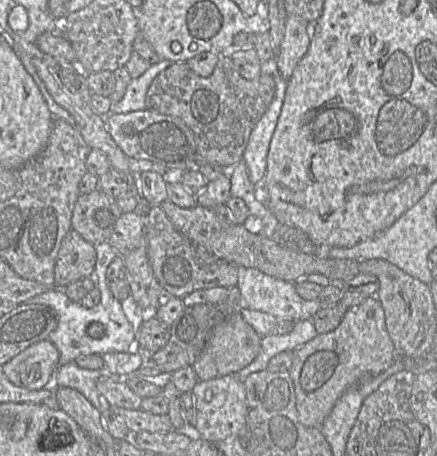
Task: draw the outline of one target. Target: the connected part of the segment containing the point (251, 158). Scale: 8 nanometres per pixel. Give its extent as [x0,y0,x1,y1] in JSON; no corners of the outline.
[243,59,287,194]

